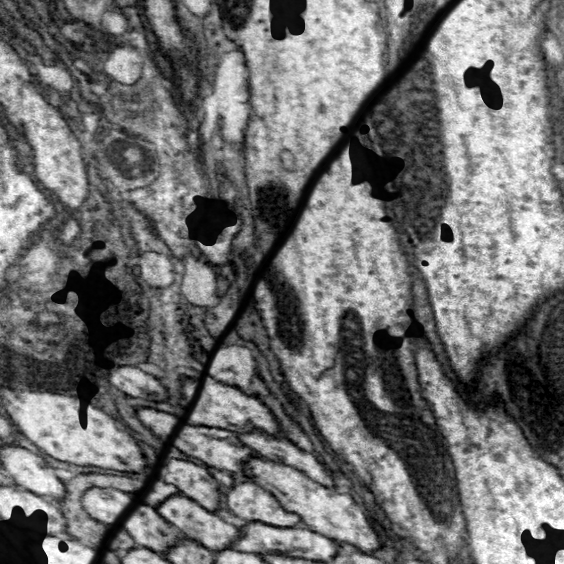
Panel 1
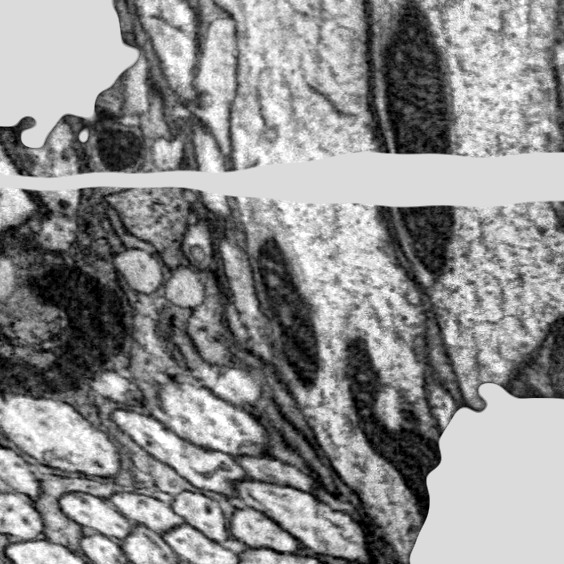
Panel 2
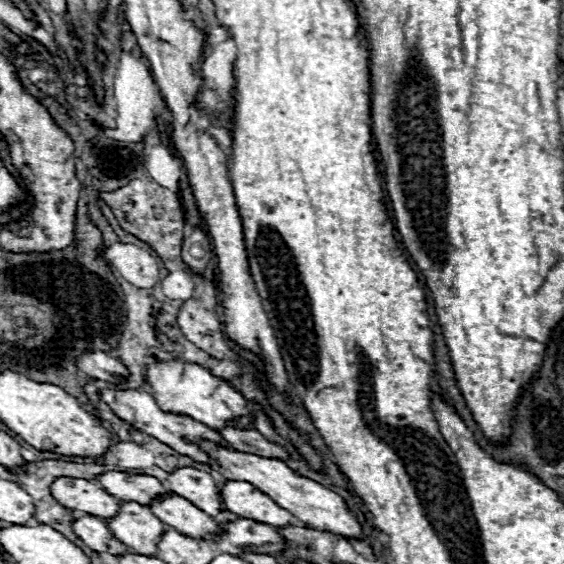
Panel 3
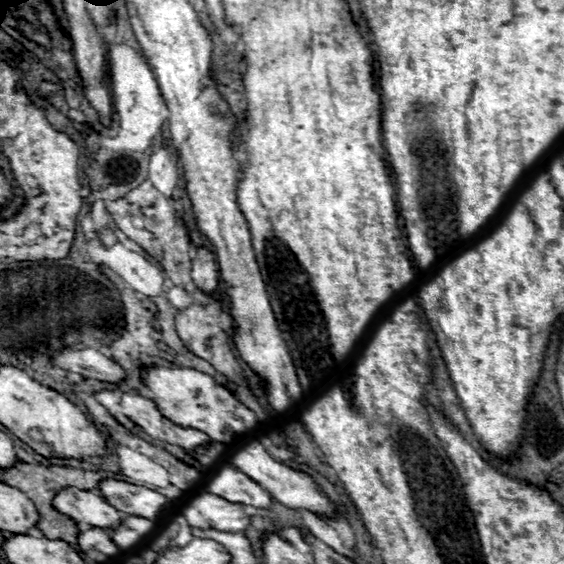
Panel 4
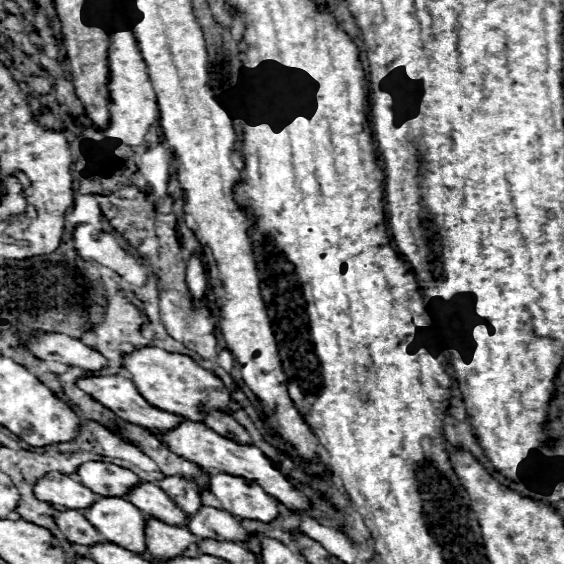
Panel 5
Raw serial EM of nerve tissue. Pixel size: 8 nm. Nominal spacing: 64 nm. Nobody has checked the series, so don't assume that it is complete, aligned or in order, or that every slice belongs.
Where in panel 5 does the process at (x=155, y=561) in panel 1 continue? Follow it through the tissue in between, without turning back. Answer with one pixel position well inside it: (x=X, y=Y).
(x=112, y=558)

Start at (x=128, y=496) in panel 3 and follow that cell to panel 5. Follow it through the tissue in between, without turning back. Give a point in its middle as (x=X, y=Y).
(x=106, y=479)

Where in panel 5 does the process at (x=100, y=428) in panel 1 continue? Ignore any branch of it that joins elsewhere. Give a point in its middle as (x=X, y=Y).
(x=5, y=390)

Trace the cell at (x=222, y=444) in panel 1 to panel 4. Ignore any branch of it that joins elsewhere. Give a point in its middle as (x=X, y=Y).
(x=142, y=417)

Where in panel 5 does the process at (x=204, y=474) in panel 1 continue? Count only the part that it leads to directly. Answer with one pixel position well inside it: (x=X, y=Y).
(x=187, y=494)

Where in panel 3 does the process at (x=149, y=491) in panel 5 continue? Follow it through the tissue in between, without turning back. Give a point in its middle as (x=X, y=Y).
(x=180, y=515)

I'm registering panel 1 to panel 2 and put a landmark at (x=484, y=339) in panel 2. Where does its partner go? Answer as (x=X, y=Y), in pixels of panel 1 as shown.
(x=476, y=327)

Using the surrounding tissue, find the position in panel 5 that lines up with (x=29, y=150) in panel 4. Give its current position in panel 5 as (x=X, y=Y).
(x=24, y=145)

